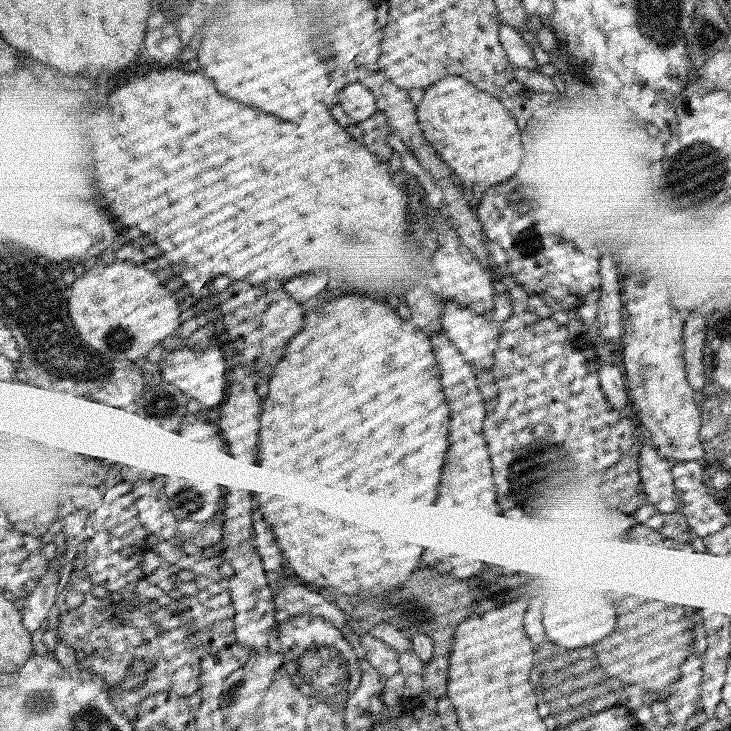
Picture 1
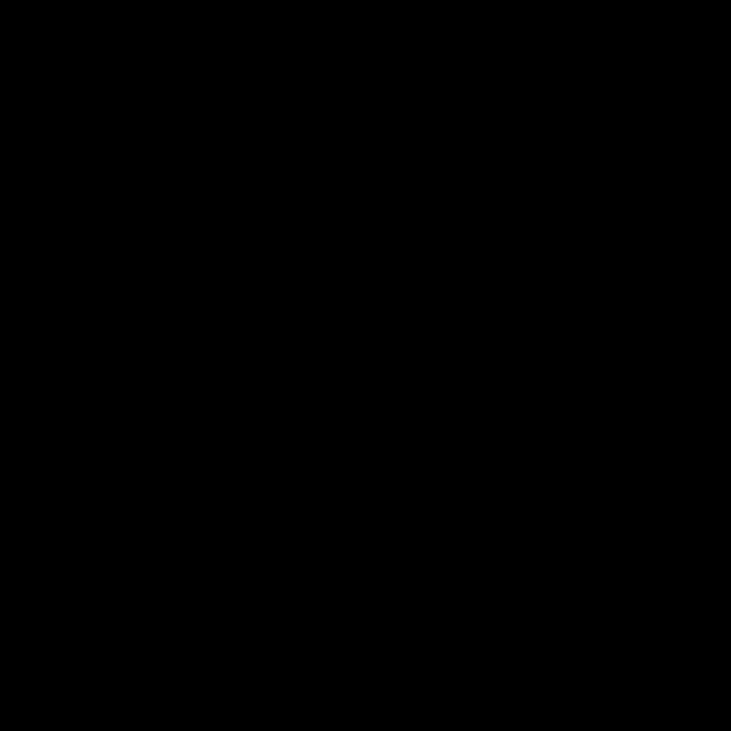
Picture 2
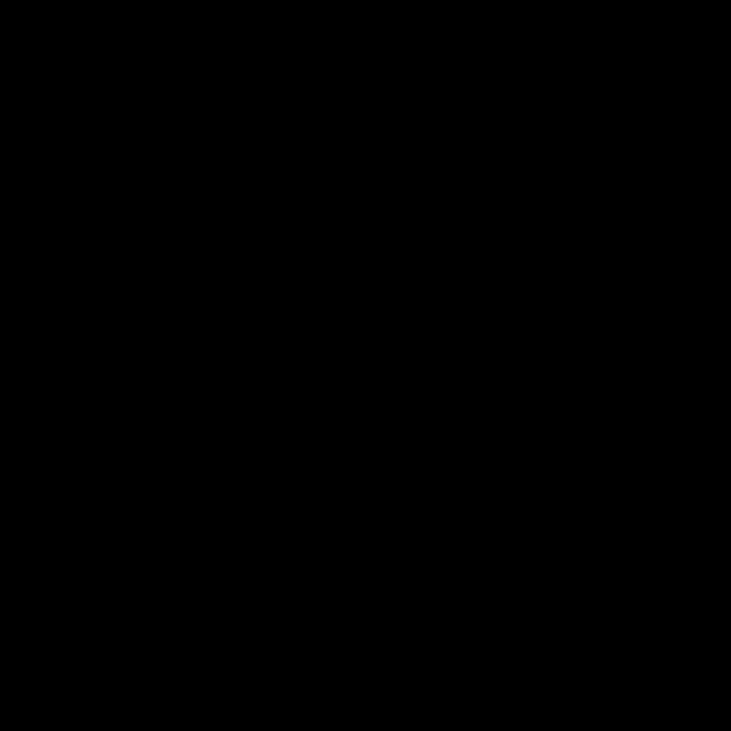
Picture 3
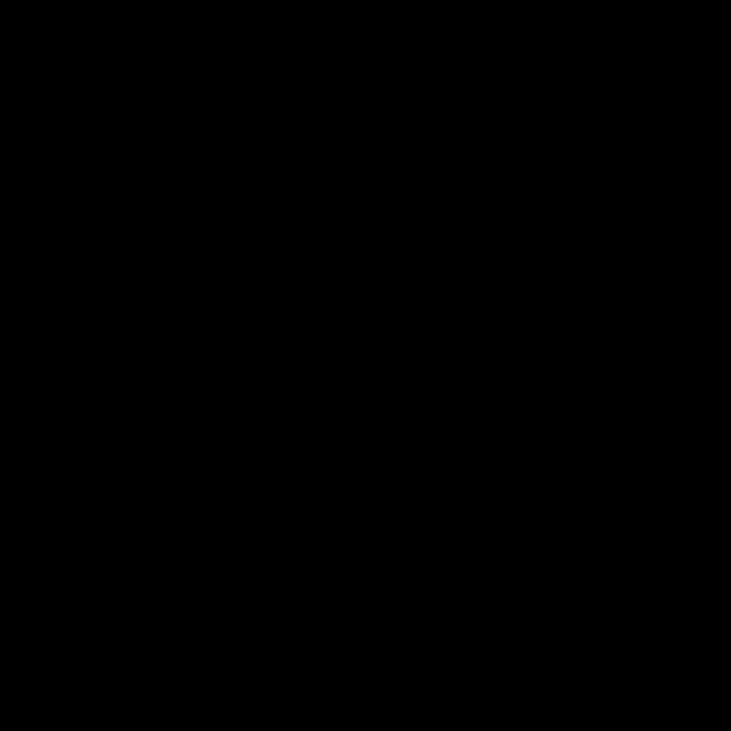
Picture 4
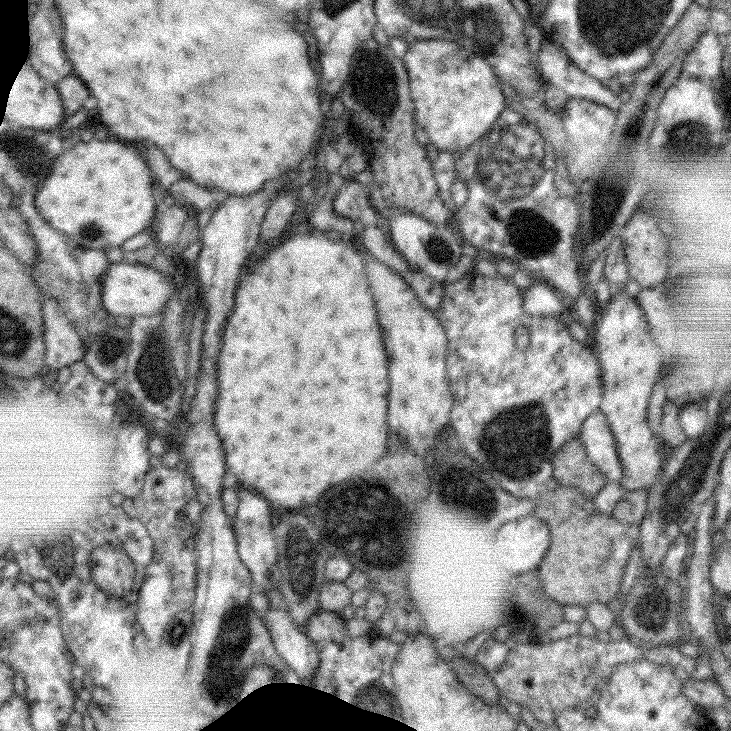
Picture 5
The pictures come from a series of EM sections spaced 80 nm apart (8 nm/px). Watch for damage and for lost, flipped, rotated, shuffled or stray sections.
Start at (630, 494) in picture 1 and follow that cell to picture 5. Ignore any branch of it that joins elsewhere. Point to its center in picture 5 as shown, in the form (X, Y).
(571, 468)

